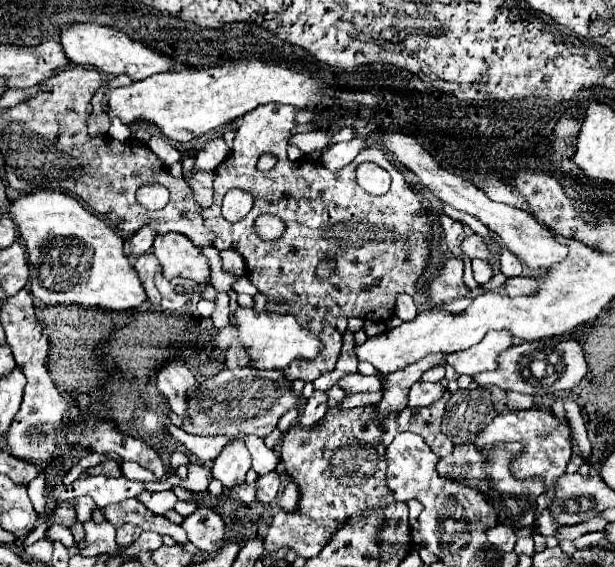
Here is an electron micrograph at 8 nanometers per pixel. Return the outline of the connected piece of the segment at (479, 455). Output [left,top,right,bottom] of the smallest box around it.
[437,444,545,502]

